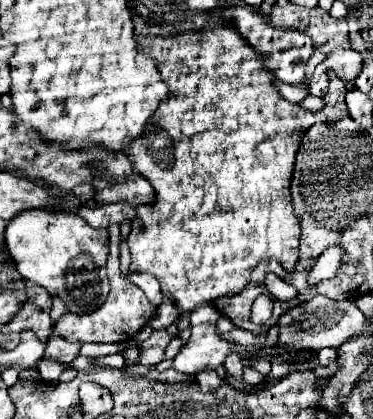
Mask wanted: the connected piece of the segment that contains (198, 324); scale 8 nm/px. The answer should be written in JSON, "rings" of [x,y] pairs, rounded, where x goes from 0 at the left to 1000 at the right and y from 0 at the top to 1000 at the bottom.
{"rings":[[[531,730],[509,745],[509,811],[461,854],[461,878],[488,893],[531,893],[547,878],[584,878],[617,835],[676,854],[686,826],[633,826],[622,831],[606,811],[579,797],[584,740],[574,730]]]}

